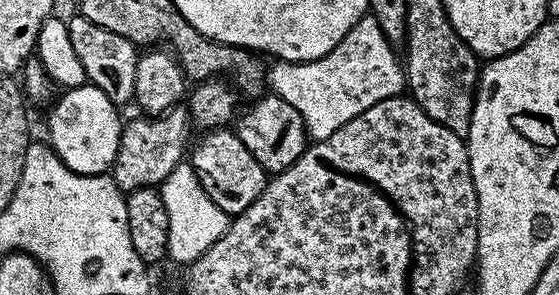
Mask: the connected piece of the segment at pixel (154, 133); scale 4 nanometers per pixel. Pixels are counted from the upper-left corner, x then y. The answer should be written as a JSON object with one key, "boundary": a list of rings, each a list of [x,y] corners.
{"boundary":[[[186,106],[170,107],[160,115],[138,118],[131,120],[128,118],[123,124],[113,168],[115,184],[124,193],[142,187],[162,185],[165,177],[169,177],[169,173],[173,173],[173,169],[184,162],[185,152],[189,147],[189,142],[187,143],[189,116]]]}

